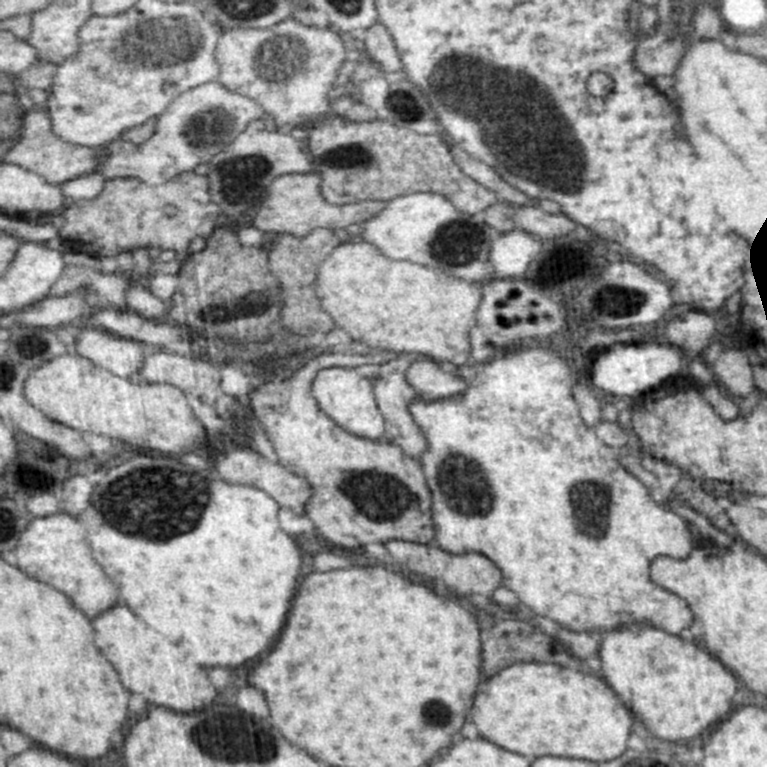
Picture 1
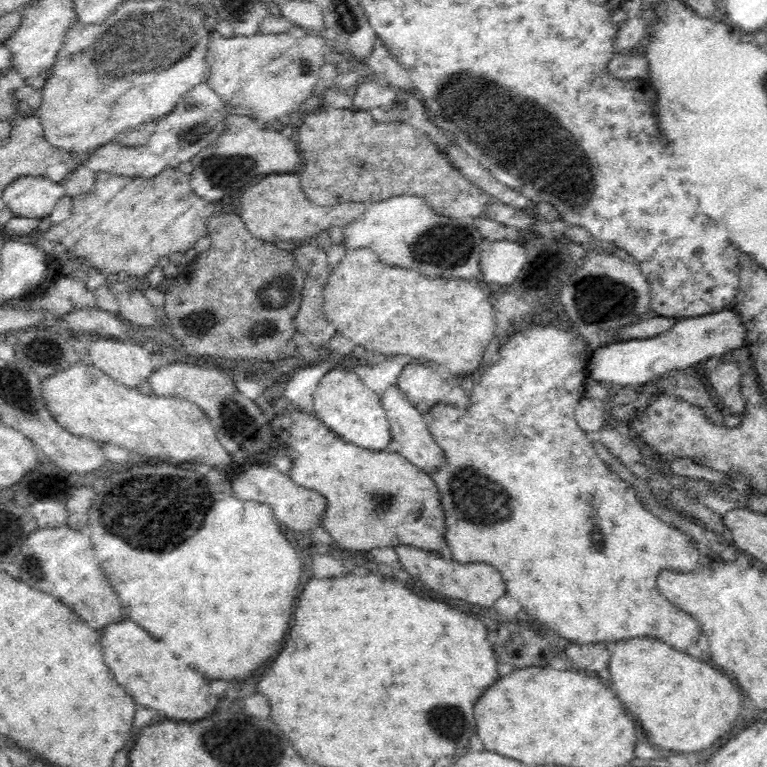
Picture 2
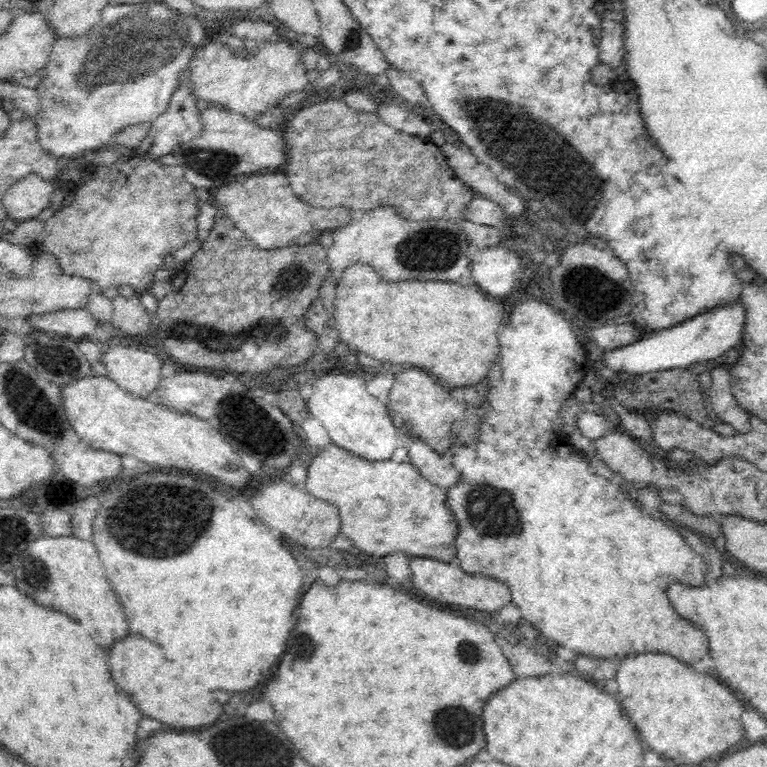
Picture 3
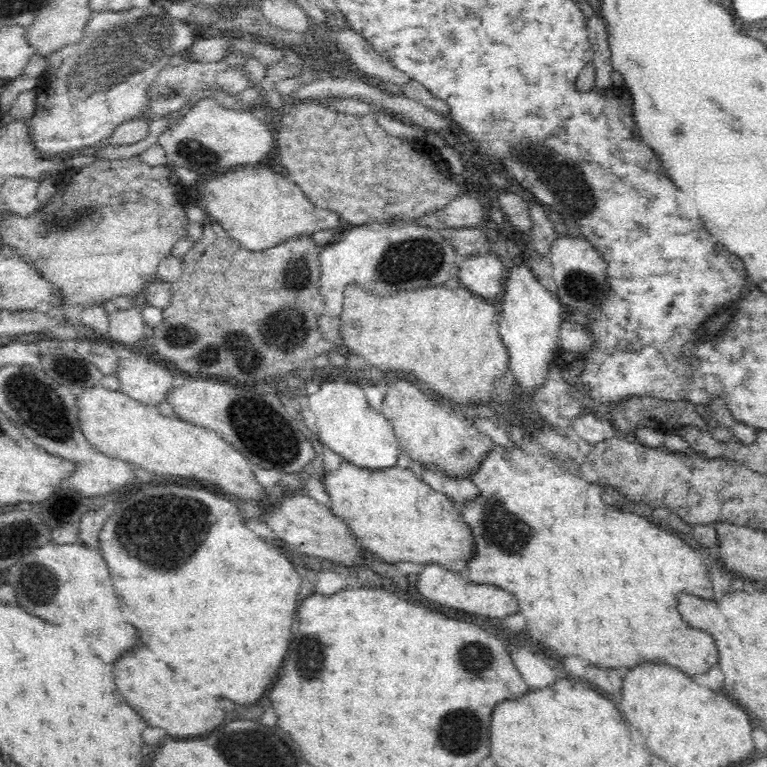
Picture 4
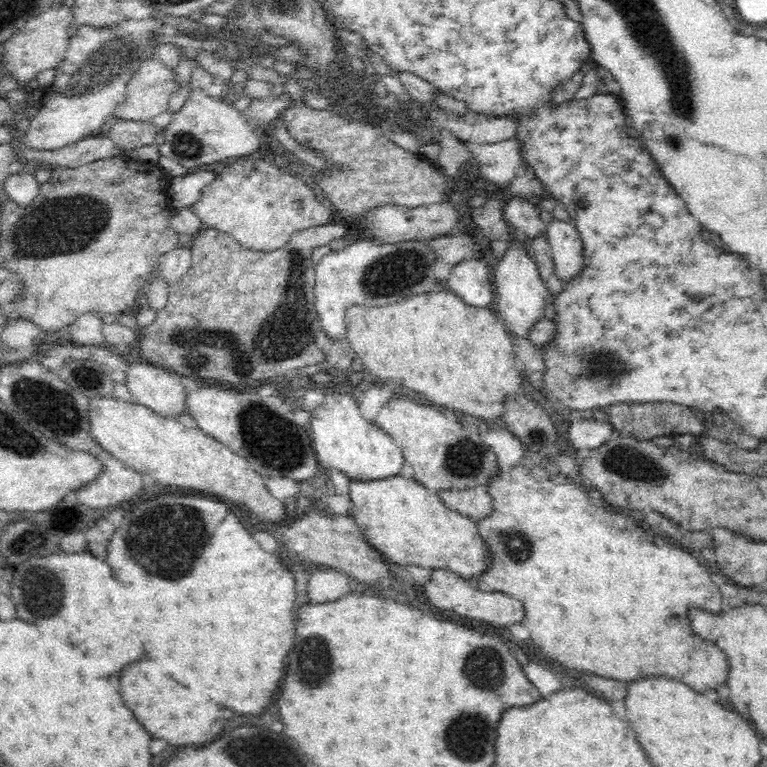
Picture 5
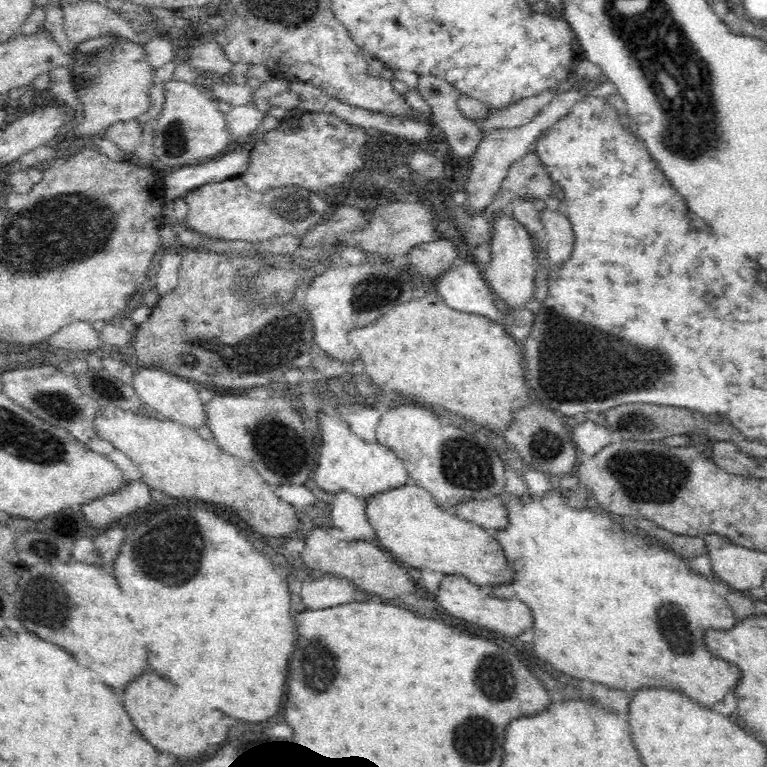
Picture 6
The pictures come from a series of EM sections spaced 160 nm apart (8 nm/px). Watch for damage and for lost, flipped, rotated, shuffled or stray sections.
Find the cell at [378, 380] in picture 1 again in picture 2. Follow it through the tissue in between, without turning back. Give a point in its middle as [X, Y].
[409, 428]

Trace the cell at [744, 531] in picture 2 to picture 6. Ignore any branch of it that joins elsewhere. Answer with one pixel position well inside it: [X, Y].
[743, 569]

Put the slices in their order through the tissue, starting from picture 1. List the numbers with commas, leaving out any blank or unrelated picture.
1, 2, 3, 4, 5, 6

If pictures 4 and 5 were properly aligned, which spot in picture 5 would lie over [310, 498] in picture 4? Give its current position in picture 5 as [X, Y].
[310, 498]

